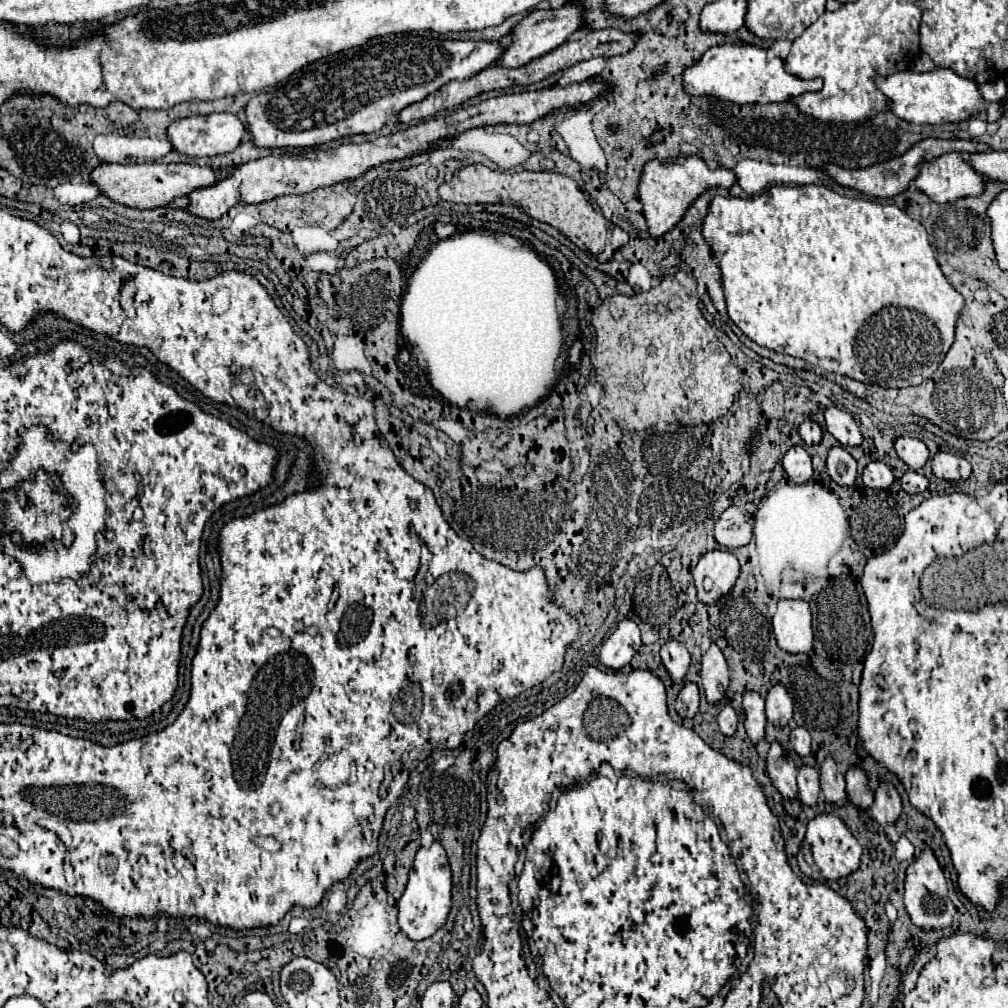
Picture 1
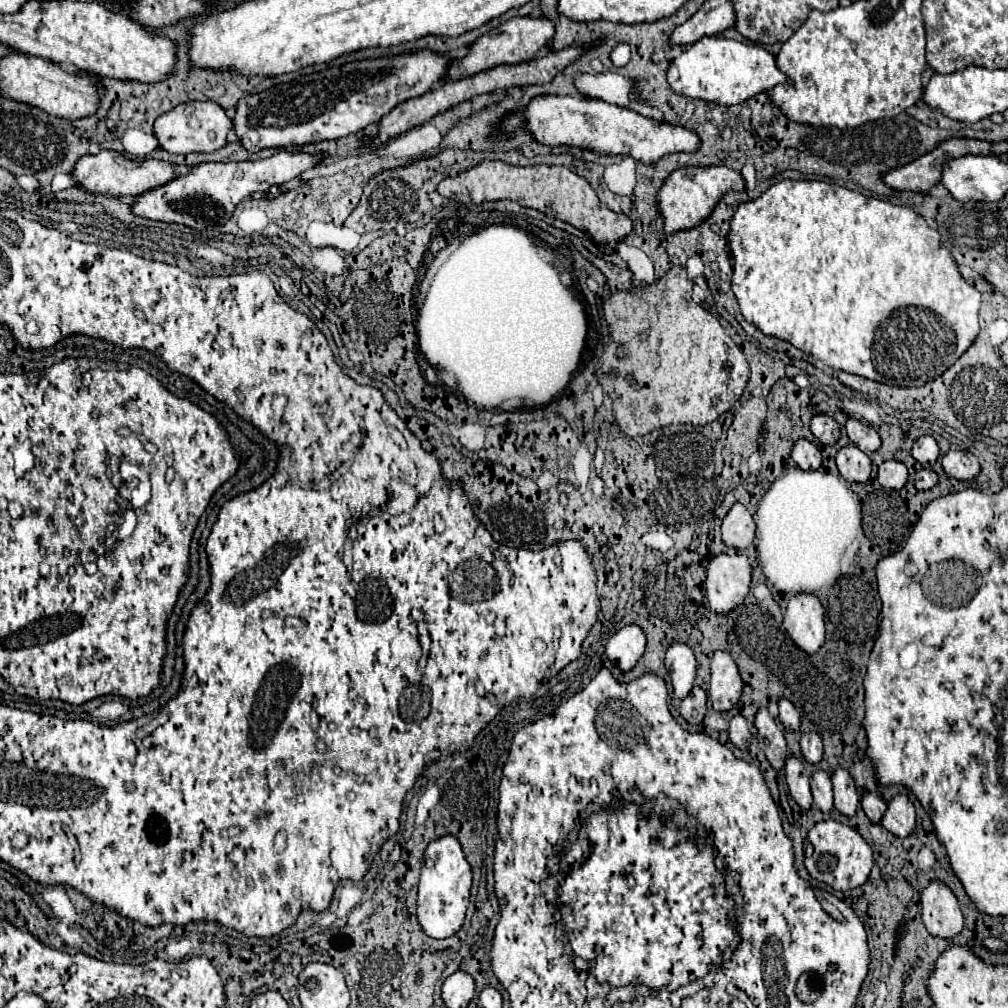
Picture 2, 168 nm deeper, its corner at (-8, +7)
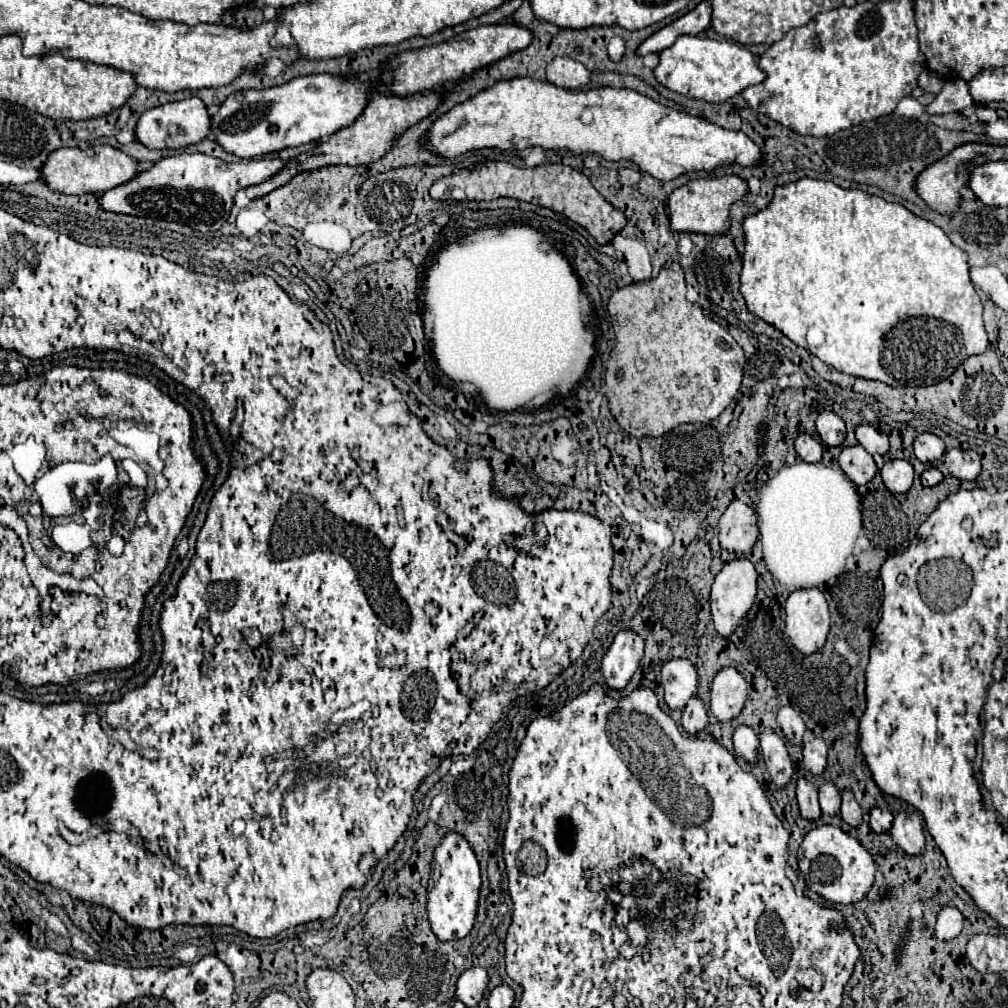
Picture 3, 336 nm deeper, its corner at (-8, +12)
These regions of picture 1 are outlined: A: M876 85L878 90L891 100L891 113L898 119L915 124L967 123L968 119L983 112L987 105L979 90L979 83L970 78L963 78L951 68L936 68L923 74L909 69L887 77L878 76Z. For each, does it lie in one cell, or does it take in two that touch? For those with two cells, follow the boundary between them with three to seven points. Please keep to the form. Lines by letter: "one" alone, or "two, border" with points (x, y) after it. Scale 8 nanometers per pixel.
A: one

